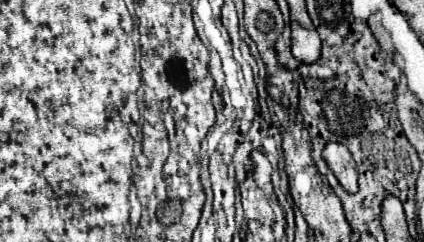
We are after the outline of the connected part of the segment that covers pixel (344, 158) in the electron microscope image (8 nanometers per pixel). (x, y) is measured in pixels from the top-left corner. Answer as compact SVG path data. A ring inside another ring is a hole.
M328 143L324 149L324 159L328 167L332 169L332 173L336 175L336 179L340 181L340 185L348 193L356 193L358 191L358 169L356 169L356 163L350 151L342 143Z

